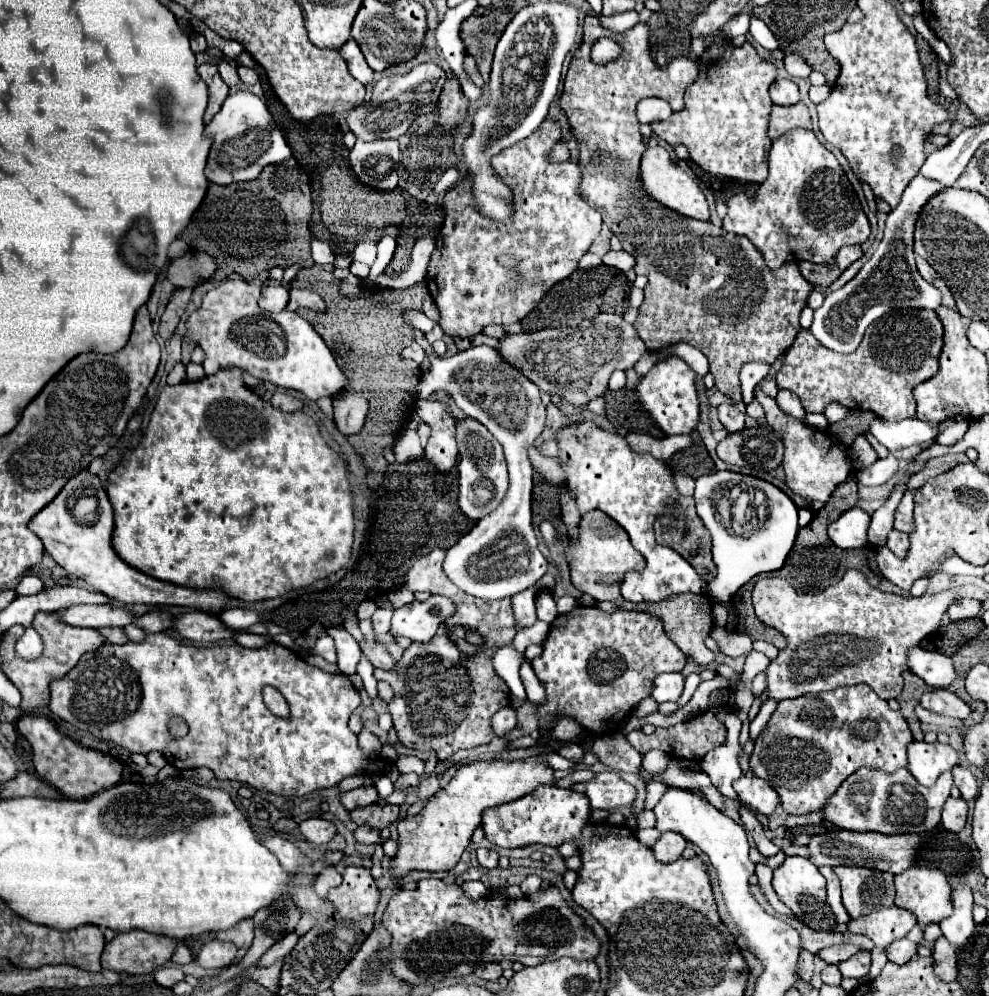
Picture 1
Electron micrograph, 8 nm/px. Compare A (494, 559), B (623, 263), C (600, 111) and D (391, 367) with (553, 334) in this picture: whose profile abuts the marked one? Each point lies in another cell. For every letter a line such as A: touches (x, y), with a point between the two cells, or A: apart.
A: touches (518, 369)
B: apart
C: touches (639, 336)
D: apart

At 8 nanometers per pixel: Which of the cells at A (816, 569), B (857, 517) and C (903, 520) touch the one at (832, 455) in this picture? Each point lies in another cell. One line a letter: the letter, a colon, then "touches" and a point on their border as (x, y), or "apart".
A: touches (831, 495)
B: apart
C: apart

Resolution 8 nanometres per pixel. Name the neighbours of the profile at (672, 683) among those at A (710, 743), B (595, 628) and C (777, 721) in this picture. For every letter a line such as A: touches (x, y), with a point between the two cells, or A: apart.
A: apart
B: touches (657, 676)
C: apart

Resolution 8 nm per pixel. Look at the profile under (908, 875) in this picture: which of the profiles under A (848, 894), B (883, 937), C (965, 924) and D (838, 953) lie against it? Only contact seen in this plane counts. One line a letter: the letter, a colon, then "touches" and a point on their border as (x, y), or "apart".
A: touches (895, 889)
B: touches (909, 911)
C: touches (952, 906)
D: apart

